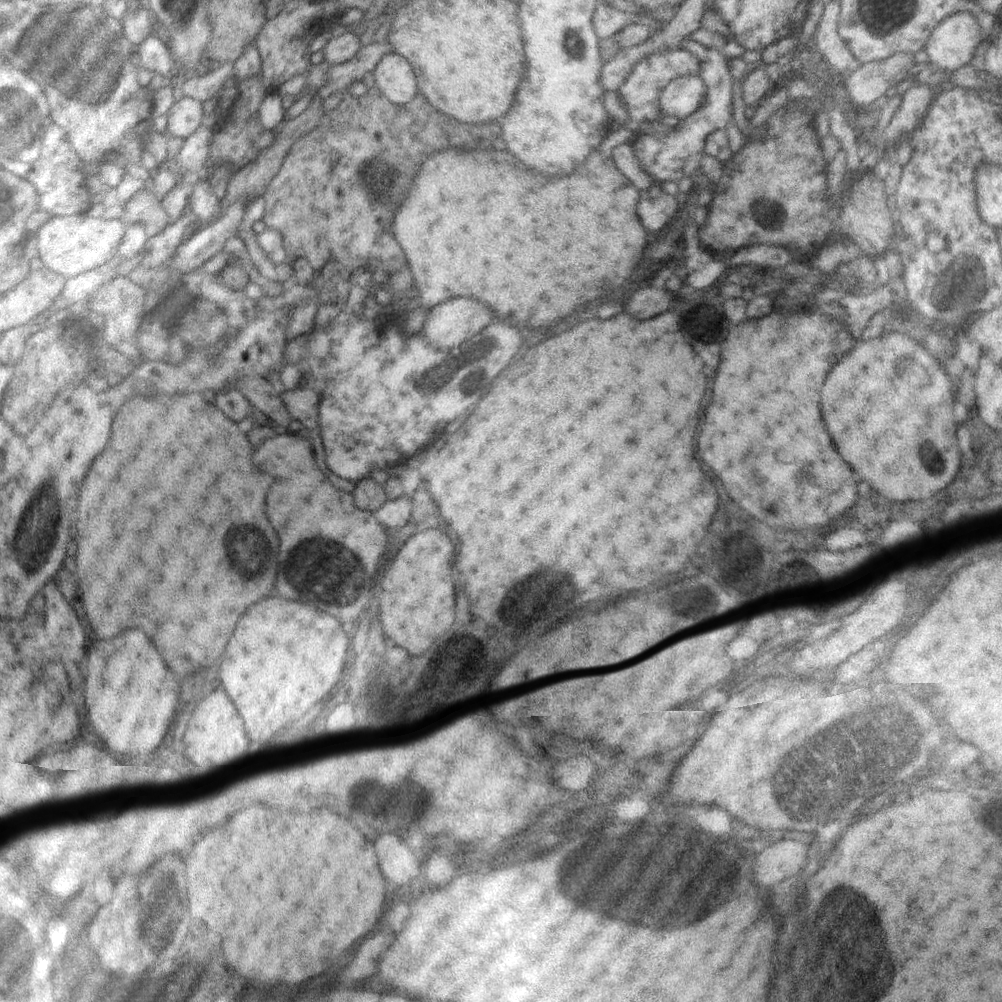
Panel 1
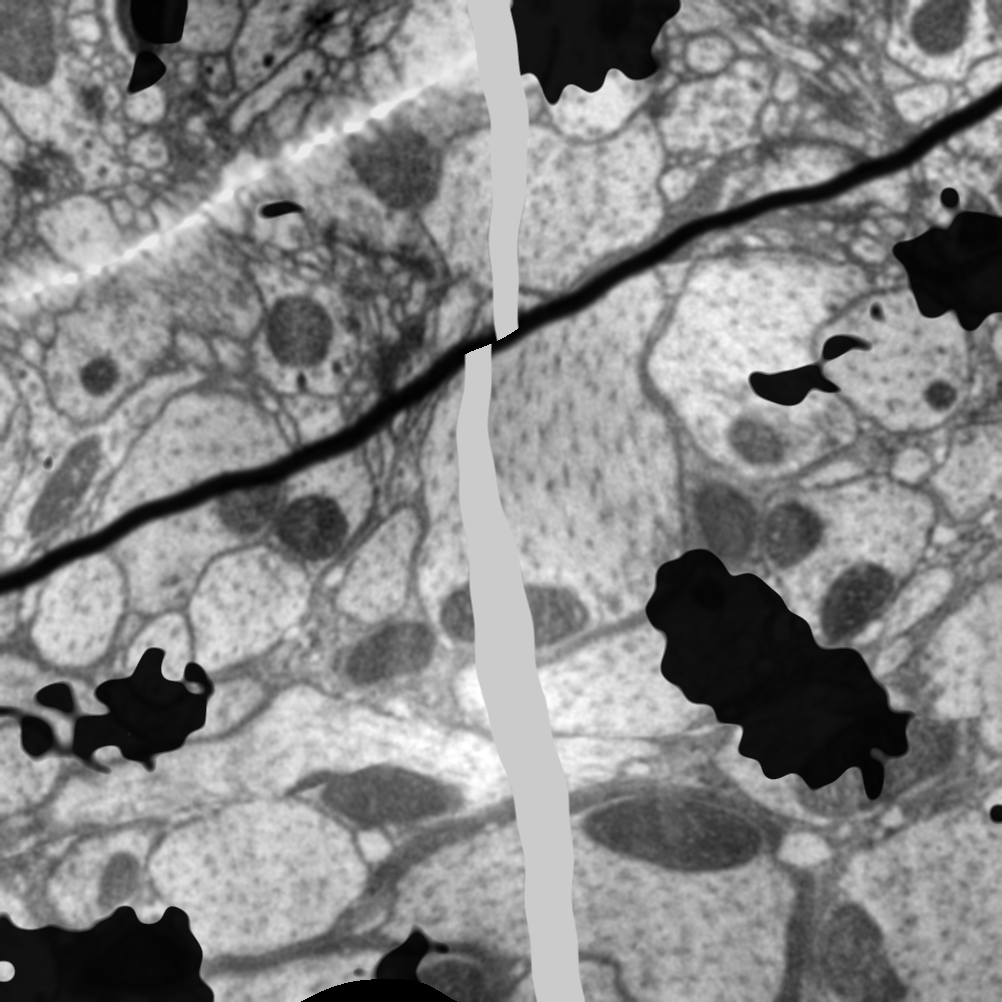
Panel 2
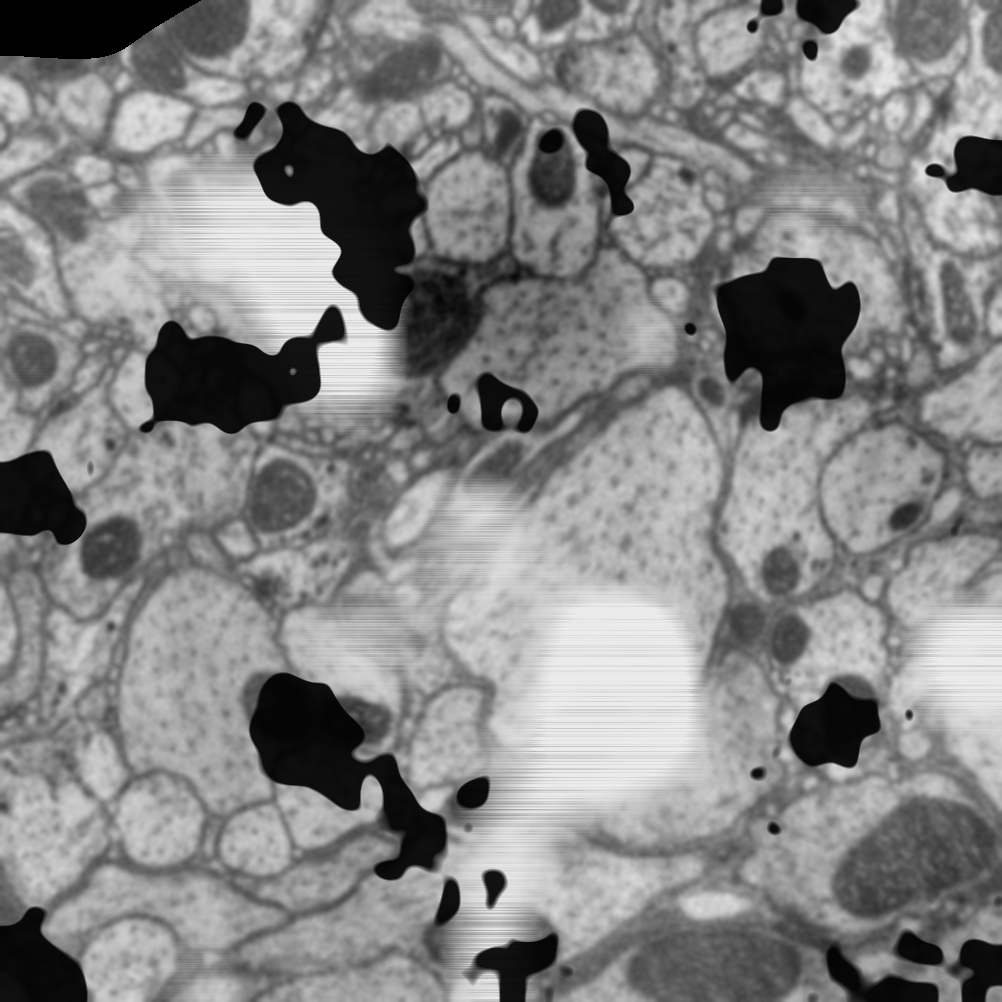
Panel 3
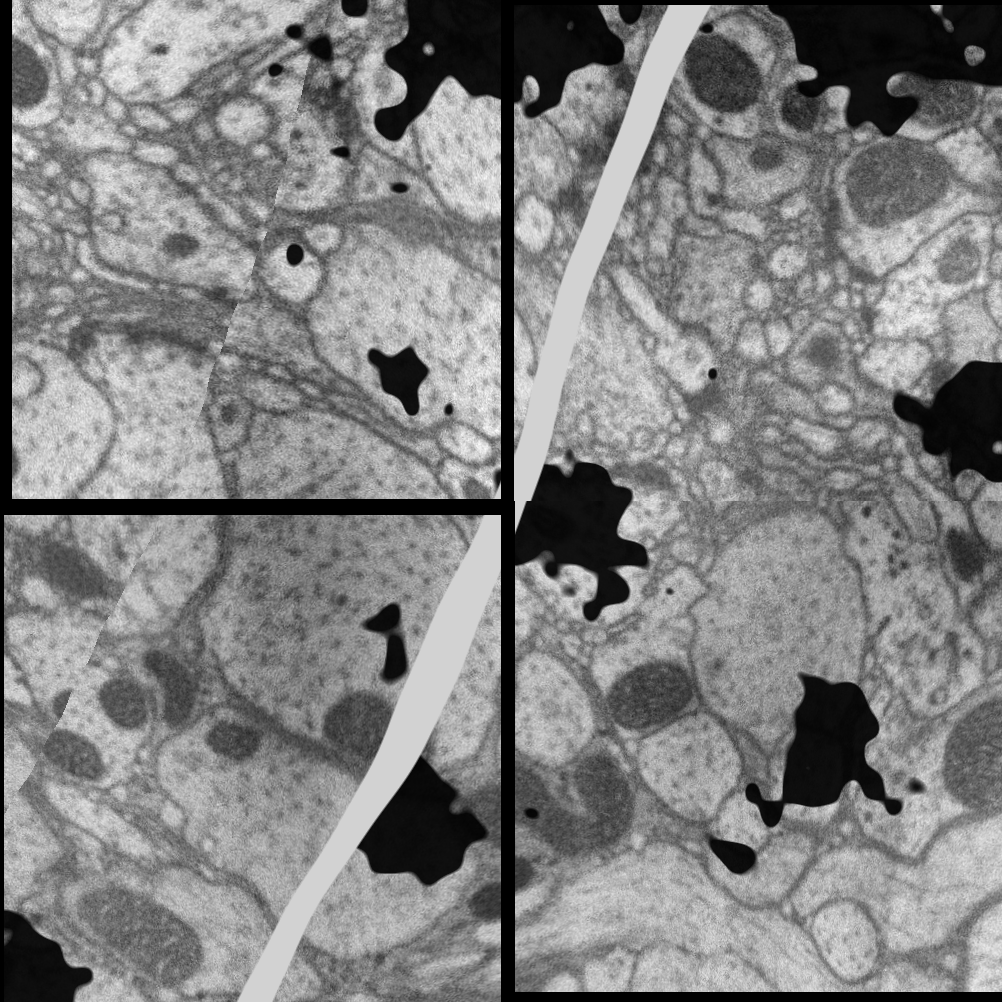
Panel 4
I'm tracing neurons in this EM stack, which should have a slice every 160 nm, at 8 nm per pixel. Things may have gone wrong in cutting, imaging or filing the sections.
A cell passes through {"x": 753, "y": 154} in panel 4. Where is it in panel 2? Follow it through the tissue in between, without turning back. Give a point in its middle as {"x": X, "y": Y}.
{"x": 210, "y": 19}

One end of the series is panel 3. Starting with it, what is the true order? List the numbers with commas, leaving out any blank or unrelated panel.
3, 2, 1, 4

